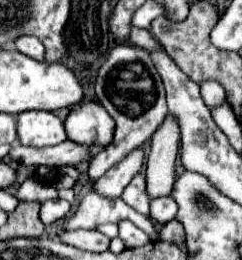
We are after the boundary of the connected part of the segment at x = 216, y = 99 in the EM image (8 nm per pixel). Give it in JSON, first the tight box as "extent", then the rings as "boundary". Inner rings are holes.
{"extent":[200,80,226,108],"boundary":[[[204,80],[204,82],[200,82],[200,90],[202,90],[202,98],[204,98],[204,102],[206,102],[208,108],[212,108],[214,104],[222,104],[226,100],[222,84],[216,82],[216,80]]]}

